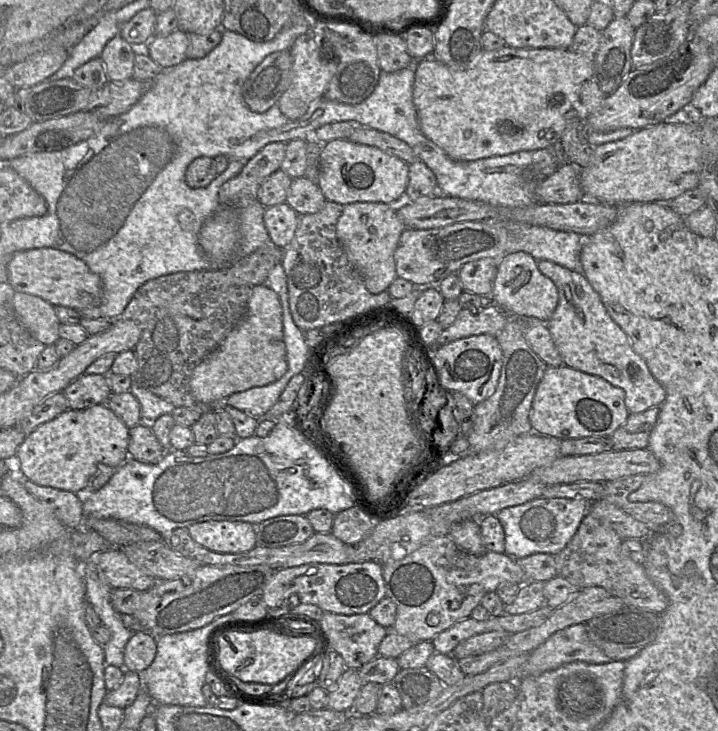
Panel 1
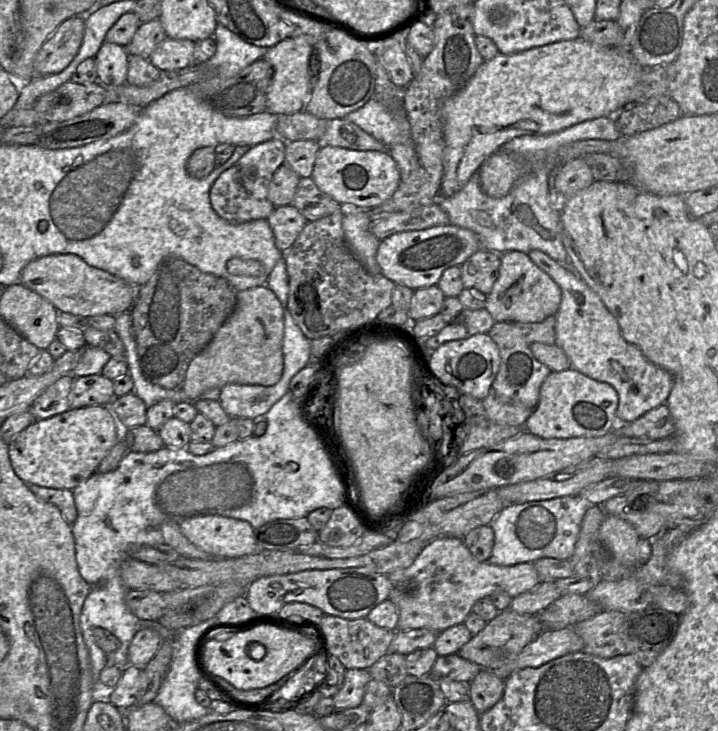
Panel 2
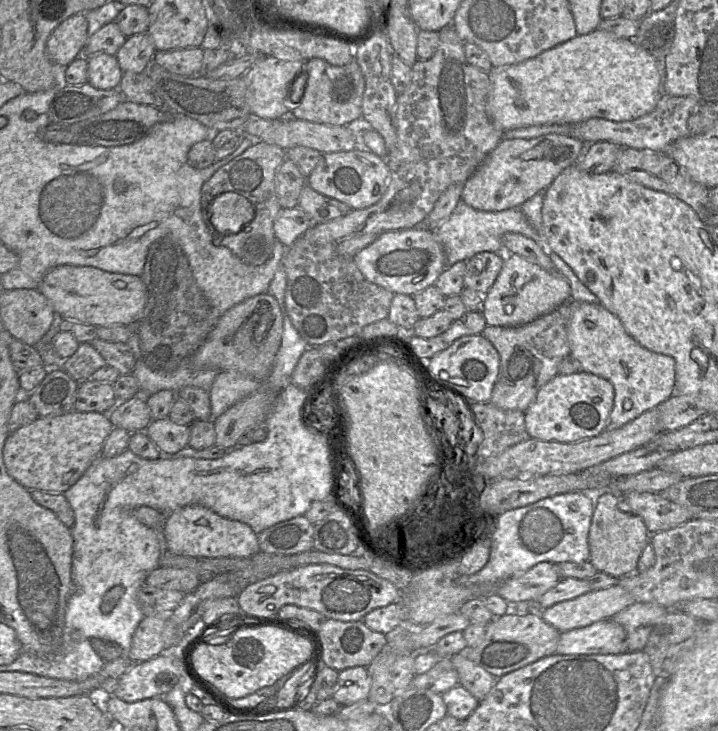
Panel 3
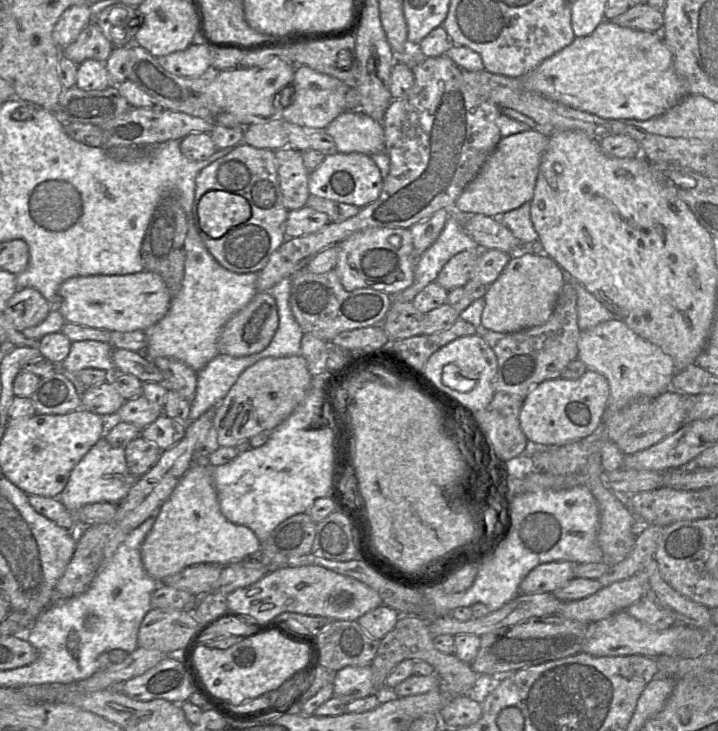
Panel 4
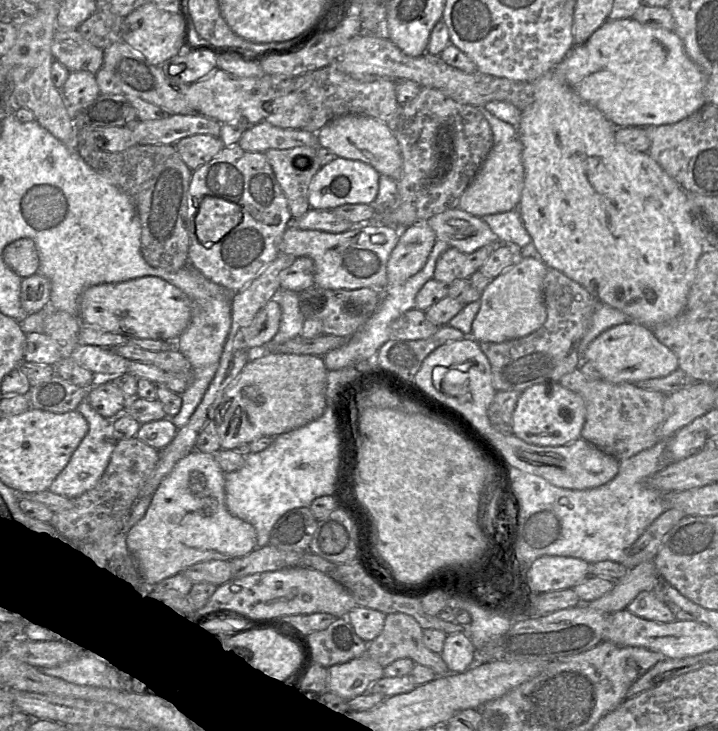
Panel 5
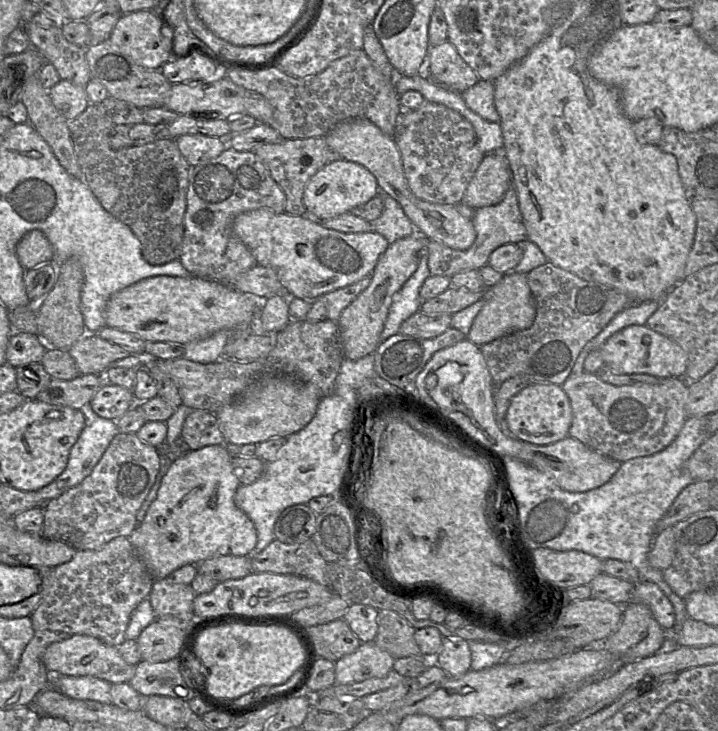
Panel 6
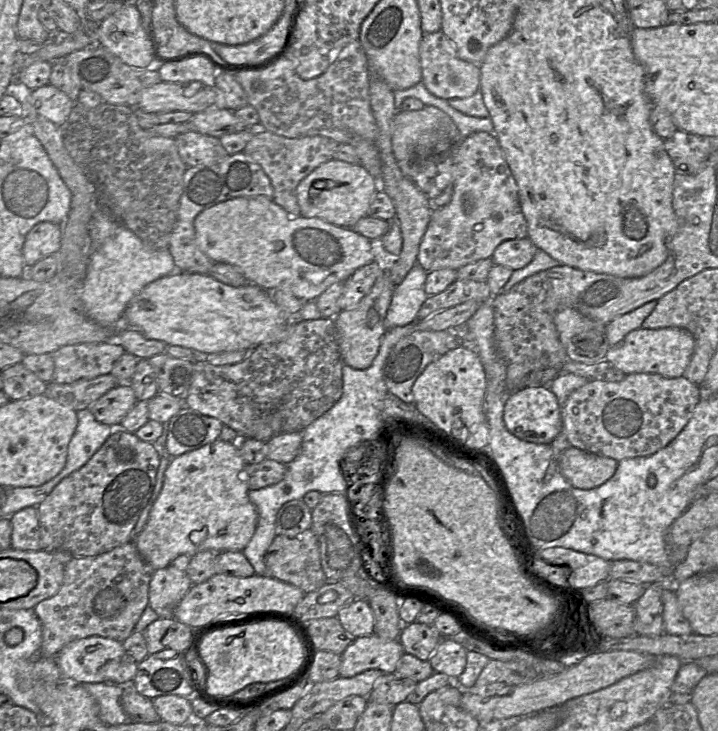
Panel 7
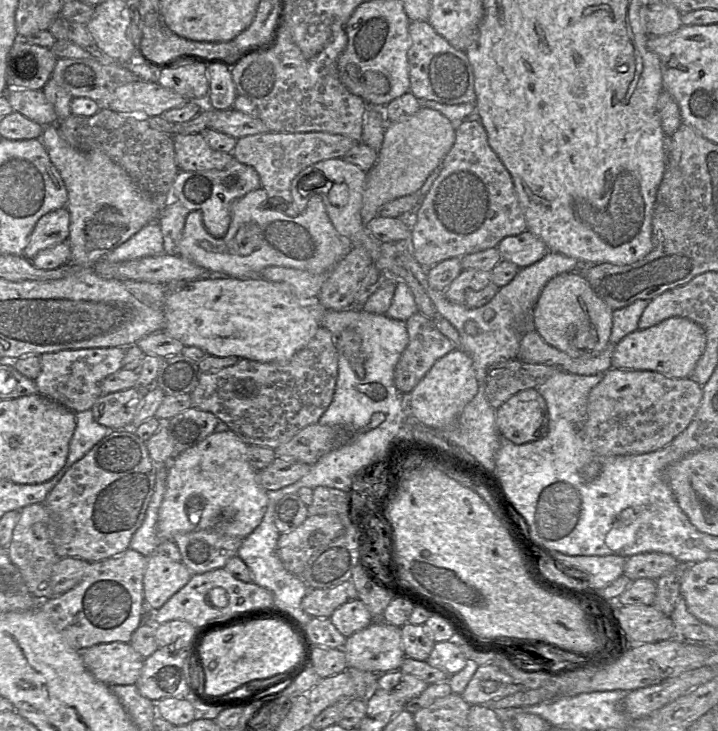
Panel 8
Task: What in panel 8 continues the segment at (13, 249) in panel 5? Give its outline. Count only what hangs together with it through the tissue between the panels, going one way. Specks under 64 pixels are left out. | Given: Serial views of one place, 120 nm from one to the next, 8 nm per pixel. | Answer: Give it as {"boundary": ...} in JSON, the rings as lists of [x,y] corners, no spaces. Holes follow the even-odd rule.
{"boundary":[[[62,207],[43,215],[35,224],[24,249],[23,256],[31,260],[42,250],[67,241],[70,228],[70,213]]]}

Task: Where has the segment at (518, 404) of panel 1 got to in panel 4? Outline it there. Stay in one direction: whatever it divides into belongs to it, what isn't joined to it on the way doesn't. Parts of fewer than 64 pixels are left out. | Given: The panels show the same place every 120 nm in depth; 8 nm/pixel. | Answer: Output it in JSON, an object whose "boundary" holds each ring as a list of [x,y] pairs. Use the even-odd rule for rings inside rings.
{"boundary":[[[565,281],[554,311],[546,323],[512,333],[479,329],[478,334],[497,357],[495,392],[505,392],[524,398],[533,386],[545,380],[559,378],[563,369],[578,358],[580,330],[576,305],[576,290],[571,283]]]}

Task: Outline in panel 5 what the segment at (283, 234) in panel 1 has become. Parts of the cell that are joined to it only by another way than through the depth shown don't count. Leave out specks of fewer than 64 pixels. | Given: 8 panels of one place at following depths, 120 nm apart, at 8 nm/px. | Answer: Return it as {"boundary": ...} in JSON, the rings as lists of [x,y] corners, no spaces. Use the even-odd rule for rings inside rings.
{"boundary":[[[312,208],[302,217],[292,219],[291,225],[302,230],[319,230],[332,234],[343,233],[356,227],[349,221],[336,215],[332,210]]]}

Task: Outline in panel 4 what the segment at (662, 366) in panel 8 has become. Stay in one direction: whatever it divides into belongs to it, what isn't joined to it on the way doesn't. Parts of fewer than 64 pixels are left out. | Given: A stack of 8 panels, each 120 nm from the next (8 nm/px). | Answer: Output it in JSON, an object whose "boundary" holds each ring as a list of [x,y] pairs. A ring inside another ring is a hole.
{"boundary":[[[614,318],[580,331],[578,359],[588,369],[605,376],[609,384],[607,411],[616,412],[638,397],[655,398],[670,390],[676,370],[672,358],[660,347],[633,332],[623,321]]]}

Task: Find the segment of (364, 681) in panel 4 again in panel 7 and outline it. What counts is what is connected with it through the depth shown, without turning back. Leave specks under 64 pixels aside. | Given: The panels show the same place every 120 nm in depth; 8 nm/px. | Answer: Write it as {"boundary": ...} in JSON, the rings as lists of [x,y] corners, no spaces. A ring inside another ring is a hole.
{"boundary":[[[375,633],[355,638],[341,654],[339,676],[349,678],[367,670],[395,673],[404,653],[398,639],[387,640]]]}

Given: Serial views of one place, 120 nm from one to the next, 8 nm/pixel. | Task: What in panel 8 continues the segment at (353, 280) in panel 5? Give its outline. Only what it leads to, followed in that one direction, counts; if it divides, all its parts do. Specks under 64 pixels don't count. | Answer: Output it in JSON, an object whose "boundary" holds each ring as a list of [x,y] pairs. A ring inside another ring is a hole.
{"boundary":[[[260,188],[232,202],[230,212],[231,222],[221,238],[208,233],[200,211],[190,212],[177,255],[209,272],[246,279],[260,278],[260,271],[270,266],[328,274],[352,247],[334,228],[319,196],[312,197],[302,213],[290,217],[270,208],[266,192]]]}

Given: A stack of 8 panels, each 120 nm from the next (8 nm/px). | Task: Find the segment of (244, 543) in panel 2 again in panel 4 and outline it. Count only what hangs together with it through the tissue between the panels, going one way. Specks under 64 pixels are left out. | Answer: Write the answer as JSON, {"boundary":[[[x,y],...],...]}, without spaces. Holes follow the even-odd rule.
{"boundary":[[[195,463],[179,480],[170,497],[157,511],[155,523],[141,545],[141,559],[146,572],[159,583],[186,567],[198,564],[225,566],[231,561],[242,561],[261,549],[261,542],[246,526],[234,524],[222,514],[218,495],[207,463]]]}

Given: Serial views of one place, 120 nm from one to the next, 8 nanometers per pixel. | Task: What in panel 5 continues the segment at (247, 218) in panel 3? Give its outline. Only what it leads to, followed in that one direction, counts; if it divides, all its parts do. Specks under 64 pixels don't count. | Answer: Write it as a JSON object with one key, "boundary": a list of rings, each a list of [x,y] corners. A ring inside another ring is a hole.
{"boundary":[[[204,197],[195,215],[195,233],[205,247],[220,241],[242,220],[242,208],[219,197]]]}

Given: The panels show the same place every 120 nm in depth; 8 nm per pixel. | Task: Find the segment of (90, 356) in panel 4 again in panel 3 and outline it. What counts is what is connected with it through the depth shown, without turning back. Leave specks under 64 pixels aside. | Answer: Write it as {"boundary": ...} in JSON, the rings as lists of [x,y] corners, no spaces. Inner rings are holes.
{"boundary":[[[80,343],[76,352],[63,361],[63,369],[77,382],[90,379],[99,368],[107,365],[91,343]]]}

